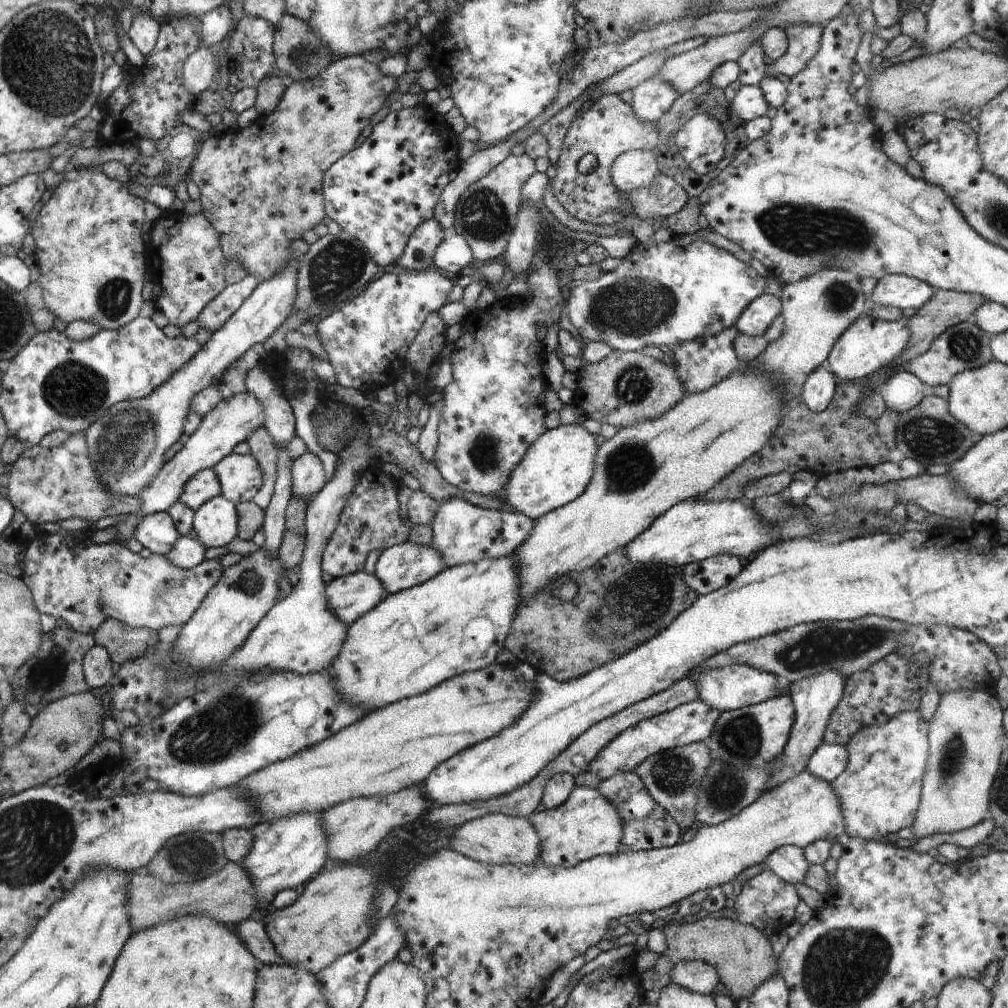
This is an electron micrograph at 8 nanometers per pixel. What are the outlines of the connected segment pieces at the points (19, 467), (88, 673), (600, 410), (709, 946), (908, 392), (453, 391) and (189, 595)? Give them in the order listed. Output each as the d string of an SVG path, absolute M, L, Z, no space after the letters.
M82 433L72 435L60 446L51 449L40 444L26 448L12 465L7 484L8 496L37 529L44 522L60 522L68 518L97 521L117 514L134 515L141 508L136 497L118 497L104 486L95 473Z
M96 644L83 656L83 675L92 690L111 684L114 678L112 663L108 651Z
M612 351L600 362L586 362L579 370L571 404L579 406L588 419L600 421L601 425L613 424L618 428L652 422L685 396L685 386L674 367L641 351Z
M707 916L691 923L670 923L664 927L666 955L675 965L678 961L694 961L700 958L716 967L724 991L736 1001L748 998L757 988L777 972L777 960L772 954L768 937L756 927L735 922L732 919Z
M899 371L881 383L878 392L885 400L886 408L902 414L914 408L926 396L928 389L911 372Z
M558 248L554 253L551 253L548 258L544 259L542 266L538 266L538 268L528 276L527 284L530 290L532 290L532 294L522 297L513 296L510 300L506 300L506 302L504 302L504 308L502 308L500 314L496 314L496 316L490 316L490 310L492 310L492 312L498 312L498 308L494 308L494 306L484 306L486 312L480 314L480 318L469 318L467 322L462 323L463 334L454 343L454 350L449 356L453 380L443 388L442 391L443 407L439 412L438 444L433 460L434 464L439 467L440 474L444 477L444 480L451 483L452 486L460 487L460 490L496 496L498 490L505 488L512 472L519 466L519 462L523 460L528 450L530 450L530 447L546 432L546 406L544 406L544 375L542 374L542 366L546 362L548 352L544 347L545 344L543 341L538 338L538 326L542 325L548 328L552 323L558 323L562 311L558 307L558 304L566 302L565 298L560 298L559 278L553 266L553 264L562 257L562 254L564 254L563 250Z
M40 530L34 538L25 544L23 570L20 576L35 594L35 605L44 614L62 618L69 628L76 632L93 634L107 619L115 618L129 627L158 630L170 624L184 625L197 612L203 601L223 576L223 565L220 558L204 559L194 569L175 567L164 555L152 553L143 559L115 541L96 543L90 540L89 531L67 531L46 533Z

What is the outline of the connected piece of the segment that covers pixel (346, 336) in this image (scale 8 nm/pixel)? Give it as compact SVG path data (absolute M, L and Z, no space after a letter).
M433 267L423 271L396 269L393 272L384 272L377 280L370 281L361 295L347 302L340 310L318 320L316 333L328 354L327 362L334 368L337 384L367 394L378 391L382 386L398 382L406 368L405 356L408 349L414 344L427 317L438 312L443 306L454 283L454 278Z

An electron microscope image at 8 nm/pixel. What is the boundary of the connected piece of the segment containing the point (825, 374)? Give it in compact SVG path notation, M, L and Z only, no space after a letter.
M822 365L808 375L800 395L810 410L819 413L832 402L837 383L829 368Z

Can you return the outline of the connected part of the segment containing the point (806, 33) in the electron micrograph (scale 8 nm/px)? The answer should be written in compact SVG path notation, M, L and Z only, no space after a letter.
M792 23L783 29L791 35L786 52L767 66L767 74L786 74L795 77L812 60L820 48L823 26L820 23Z

